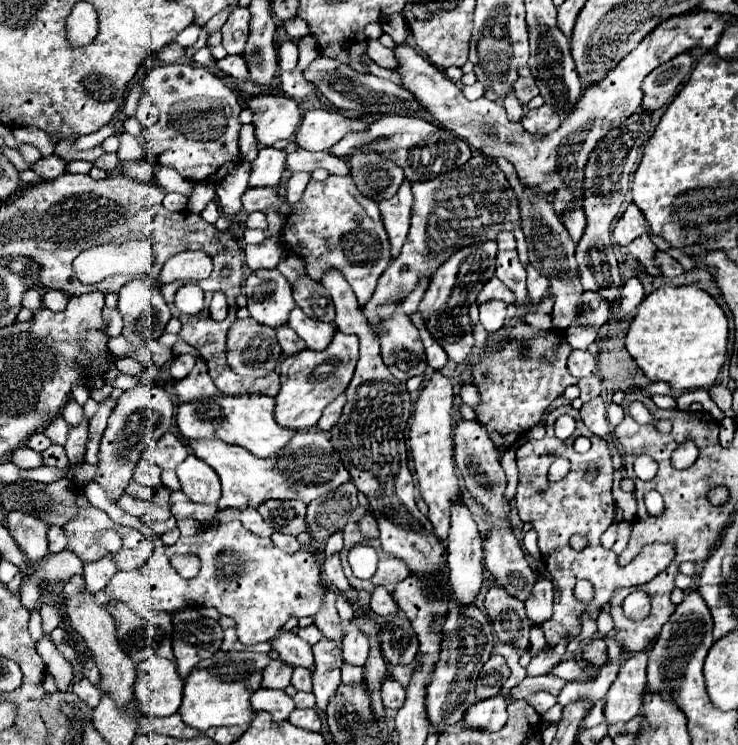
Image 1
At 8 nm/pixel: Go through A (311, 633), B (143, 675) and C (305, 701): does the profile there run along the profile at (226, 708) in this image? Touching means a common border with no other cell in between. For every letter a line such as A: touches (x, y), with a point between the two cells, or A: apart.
A: apart
B: touches (182, 695)
C: apart

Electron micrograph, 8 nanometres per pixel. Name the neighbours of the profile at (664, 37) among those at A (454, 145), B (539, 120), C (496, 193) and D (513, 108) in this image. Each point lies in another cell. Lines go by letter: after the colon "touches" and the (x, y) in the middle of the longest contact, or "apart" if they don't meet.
A: touches (458, 137)
B: touches (540, 134)
C: touches (488, 156)
D: touches (507, 115)

